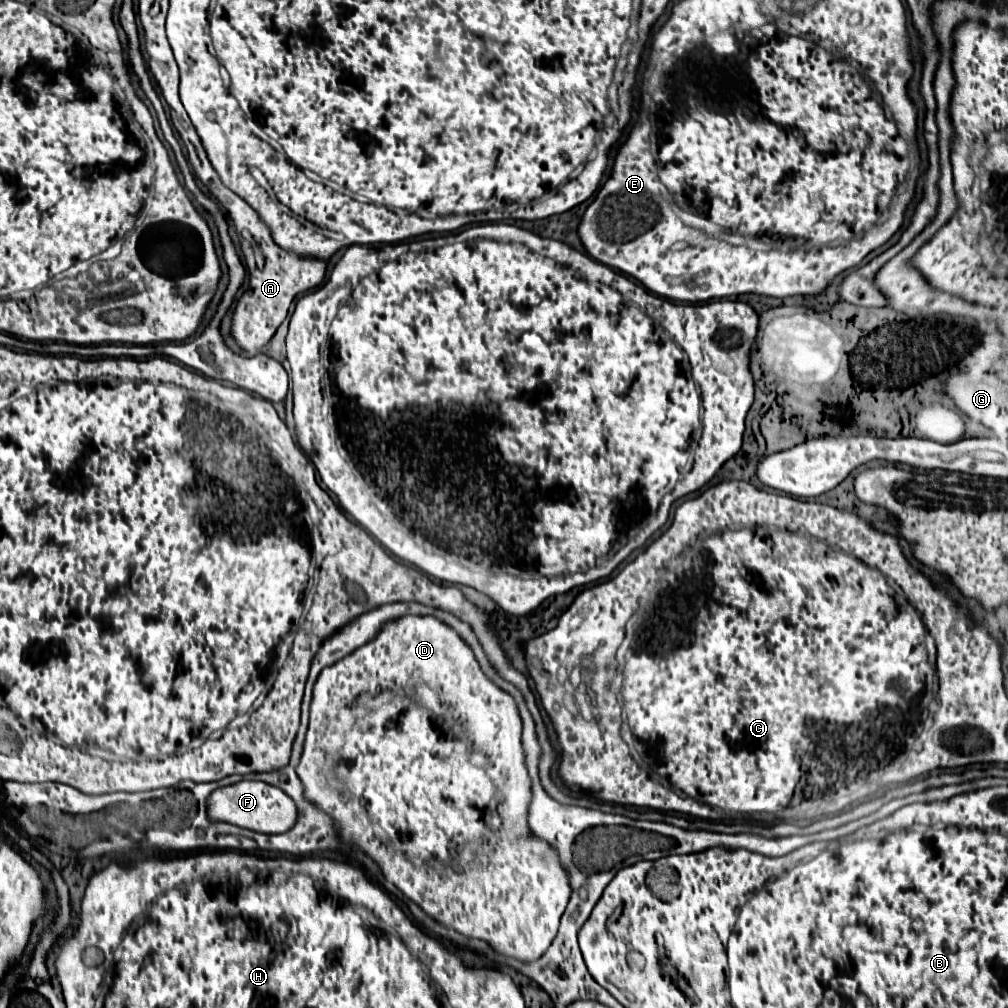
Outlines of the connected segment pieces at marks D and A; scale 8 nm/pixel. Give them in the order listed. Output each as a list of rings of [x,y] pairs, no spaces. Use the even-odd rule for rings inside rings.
[[[410,614],[384,622],[378,634],[370,642],[366,642],[364,646],[356,648],[354,652],[350,652],[348,656],[344,656],[342,660],[338,660],[336,664],[320,672],[314,684],[314,696],[310,704],[310,724],[308,724],[296,773],[304,784],[306,800],[316,808],[328,808],[334,824],[342,826],[338,830],[340,840],[348,842],[352,848],[370,856],[382,868],[382,874],[386,876],[386,880],[390,880],[400,892],[404,892],[412,902],[416,902],[430,918],[438,920],[442,926],[456,930],[458,934],[466,938],[480,938],[488,946],[492,946],[498,954],[510,956],[524,964],[538,960],[548,950],[572,896],[570,876],[568,876],[568,870],[562,868],[558,860],[558,850],[550,846],[548,842],[538,840],[538,836],[534,836],[528,828],[528,805],[533,795],[526,768],[526,756],[522,747],[523,725],[516,700],[508,692],[498,688],[482,672],[472,648],[452,626],[448,626],[446,622],[434,616],[410,616]],[[418,696],[424,696],[425,707]],[[312,720],[324,720],[324,724],[310,726]],[[348,824],[354,824],[358,828],[348,826]],[[470,878],[482,878],[482,880],[476,882]]]
[[[214,180],[214,184],[210,184],[208,188],[210,188],[212,196],[218,200],[218,204],[226,210],[230,220],[234,222],[236,234],[240,238],[240,250],[246,260],[246,270],[248,270],[250,282],[248,282],[248,290],[242,294],[242,298],[238,300],[236,308],[234,308],[230,334],[232,334],[234,342],[244,352],[254,356],[270,342],[270,338],[274,336],[278,326],[284,322],[288,308],[290,308],[292,300],[296,298],[296,294],[306,292],[324,280],[326,262],[304,260],[304,258],[284,252],[280,246],[276,246],[272,242],[266,224],[258,218],[258,214],[240,196],[236,196],[232,190],[228,190],[224,184],[220,184],[220,180]]]

